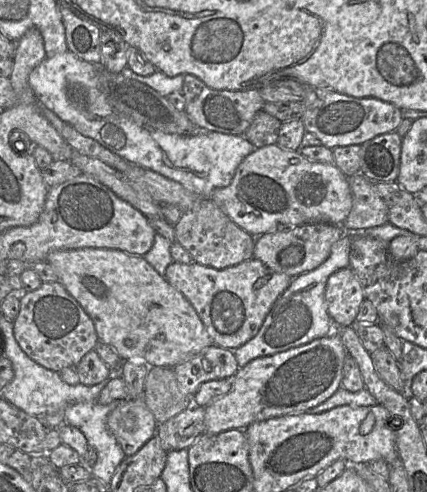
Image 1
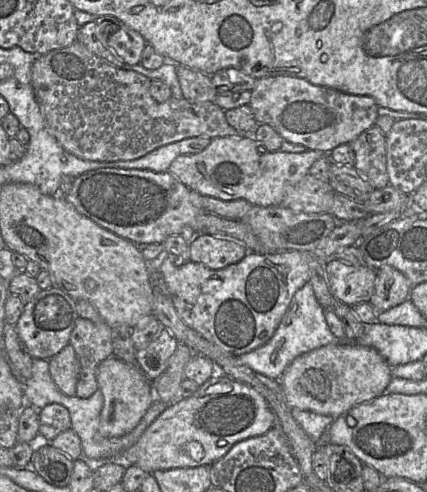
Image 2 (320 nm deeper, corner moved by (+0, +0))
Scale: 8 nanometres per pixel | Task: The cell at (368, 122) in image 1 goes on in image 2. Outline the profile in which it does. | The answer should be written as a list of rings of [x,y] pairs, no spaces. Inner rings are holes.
[[[277,75],[259,78],[251,93],[248,105],[258,124],[268,124],[285,141],[321,153],[330,153],[338,145],[351,143],[375,125],[378,118],[378,105],[372,97],[314,85],[299,77]]]

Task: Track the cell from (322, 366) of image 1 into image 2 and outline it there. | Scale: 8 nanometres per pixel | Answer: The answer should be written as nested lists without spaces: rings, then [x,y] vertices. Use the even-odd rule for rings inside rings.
[[[211,376],[191,396],[178,398],[168,405],[133,446],[105,462],[136,465],[147,473],[210,466],[222,458],[235,443],[263,435],[274,424],[272,410],[255,389],[228,376]],[[215,383],[227,383],[232,390],[223,394],[206,394],[206,390]]]

